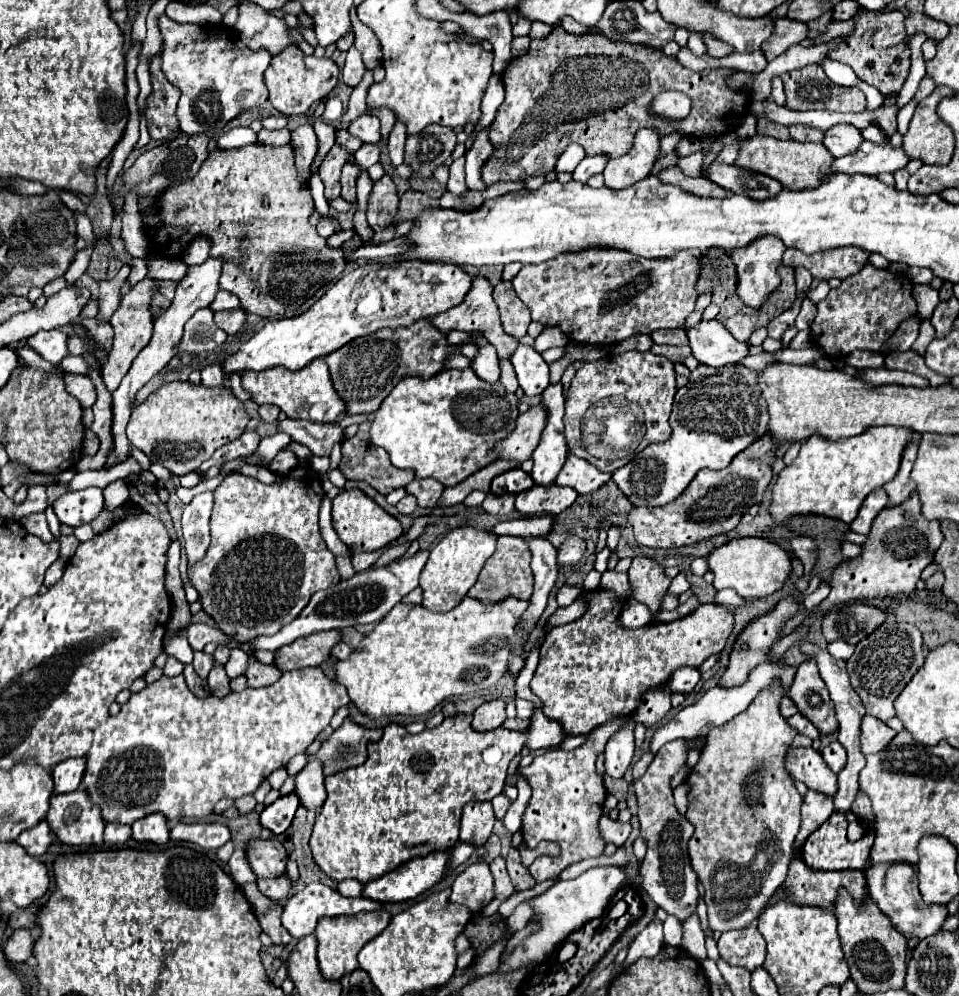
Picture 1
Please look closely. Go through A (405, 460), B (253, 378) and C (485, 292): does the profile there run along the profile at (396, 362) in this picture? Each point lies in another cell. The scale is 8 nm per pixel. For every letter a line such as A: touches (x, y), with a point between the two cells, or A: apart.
A: touches (400, 381)
B: touches (333, 385)
C: touches (437, 327)

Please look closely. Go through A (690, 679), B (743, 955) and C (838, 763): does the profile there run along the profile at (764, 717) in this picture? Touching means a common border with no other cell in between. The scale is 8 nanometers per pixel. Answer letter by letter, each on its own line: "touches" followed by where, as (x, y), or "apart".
A: apart
B: touches (741, 928)
C: apart

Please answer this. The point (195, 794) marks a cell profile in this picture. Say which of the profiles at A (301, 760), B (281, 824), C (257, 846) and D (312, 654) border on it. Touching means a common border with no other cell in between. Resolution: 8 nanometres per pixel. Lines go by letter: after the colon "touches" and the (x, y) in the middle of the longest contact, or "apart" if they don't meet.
A: touches (293, 757)
B: apart
C: apart
D: touches (301, 668)

